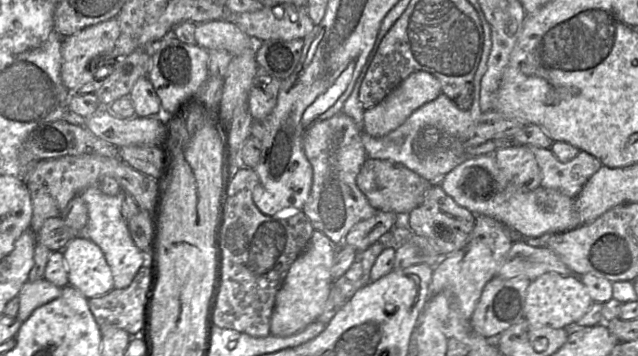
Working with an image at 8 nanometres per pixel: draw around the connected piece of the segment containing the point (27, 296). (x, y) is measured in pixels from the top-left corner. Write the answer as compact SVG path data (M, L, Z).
M45 278L26 281L18 294L19 310L17 317L21 321L25 321L36 308L59 297L61 290L62 287Z

